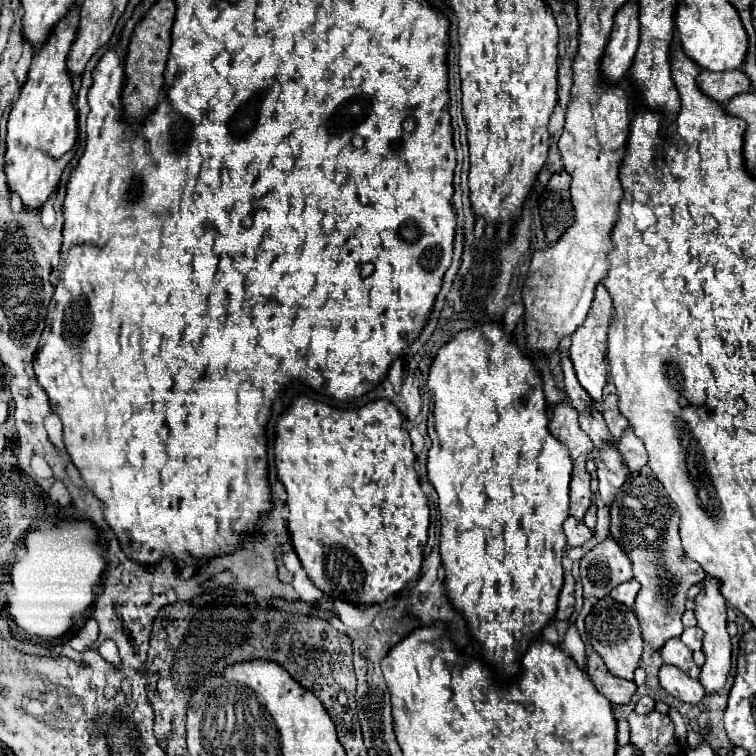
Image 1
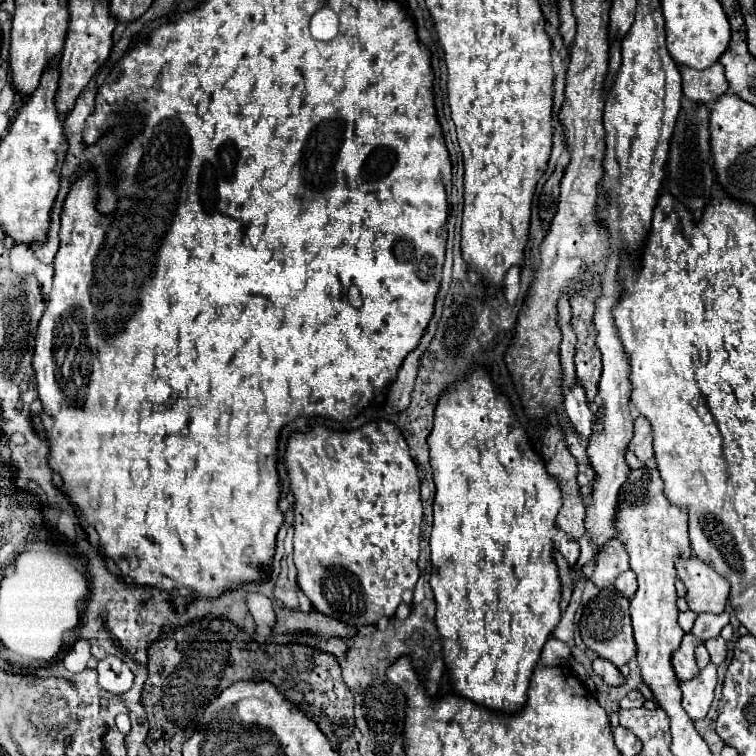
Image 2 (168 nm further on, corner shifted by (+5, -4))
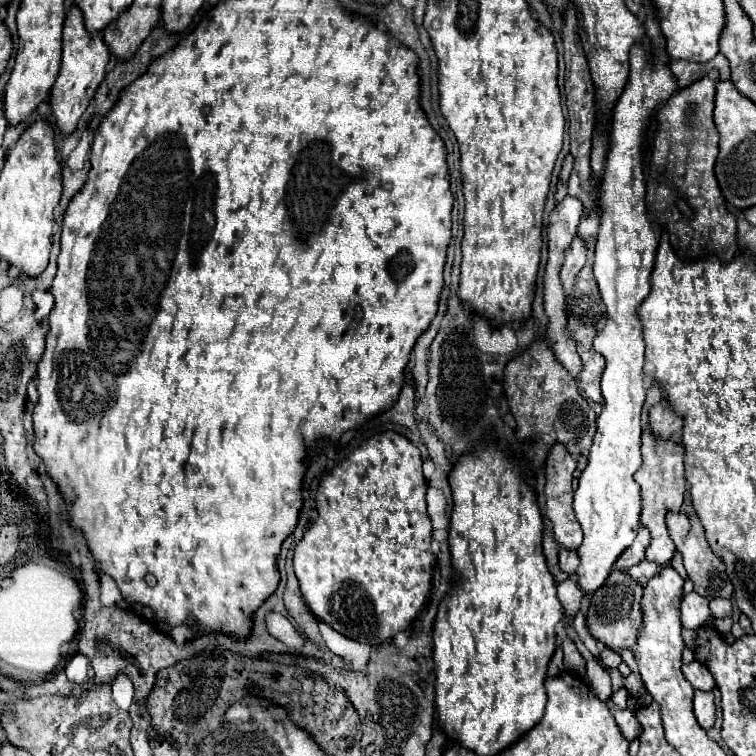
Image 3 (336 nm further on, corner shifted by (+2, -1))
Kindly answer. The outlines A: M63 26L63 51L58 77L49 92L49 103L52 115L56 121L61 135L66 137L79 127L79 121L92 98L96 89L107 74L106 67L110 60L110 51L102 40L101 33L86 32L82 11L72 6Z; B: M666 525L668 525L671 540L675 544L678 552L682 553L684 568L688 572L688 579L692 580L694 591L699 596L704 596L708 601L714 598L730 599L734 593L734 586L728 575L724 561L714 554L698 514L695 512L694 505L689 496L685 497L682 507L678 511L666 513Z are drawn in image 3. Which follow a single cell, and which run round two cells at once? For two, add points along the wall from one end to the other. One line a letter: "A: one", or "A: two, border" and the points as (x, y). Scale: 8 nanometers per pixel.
A: one
B: one

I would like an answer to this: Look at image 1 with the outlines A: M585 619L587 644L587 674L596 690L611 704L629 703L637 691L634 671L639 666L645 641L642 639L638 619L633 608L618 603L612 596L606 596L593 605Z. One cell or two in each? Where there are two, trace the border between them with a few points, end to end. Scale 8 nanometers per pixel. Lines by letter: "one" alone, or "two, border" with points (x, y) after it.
A: two, border (589, 649), (592, 649), (601, 658), (613, 674), (627, 680), (633, 680)

